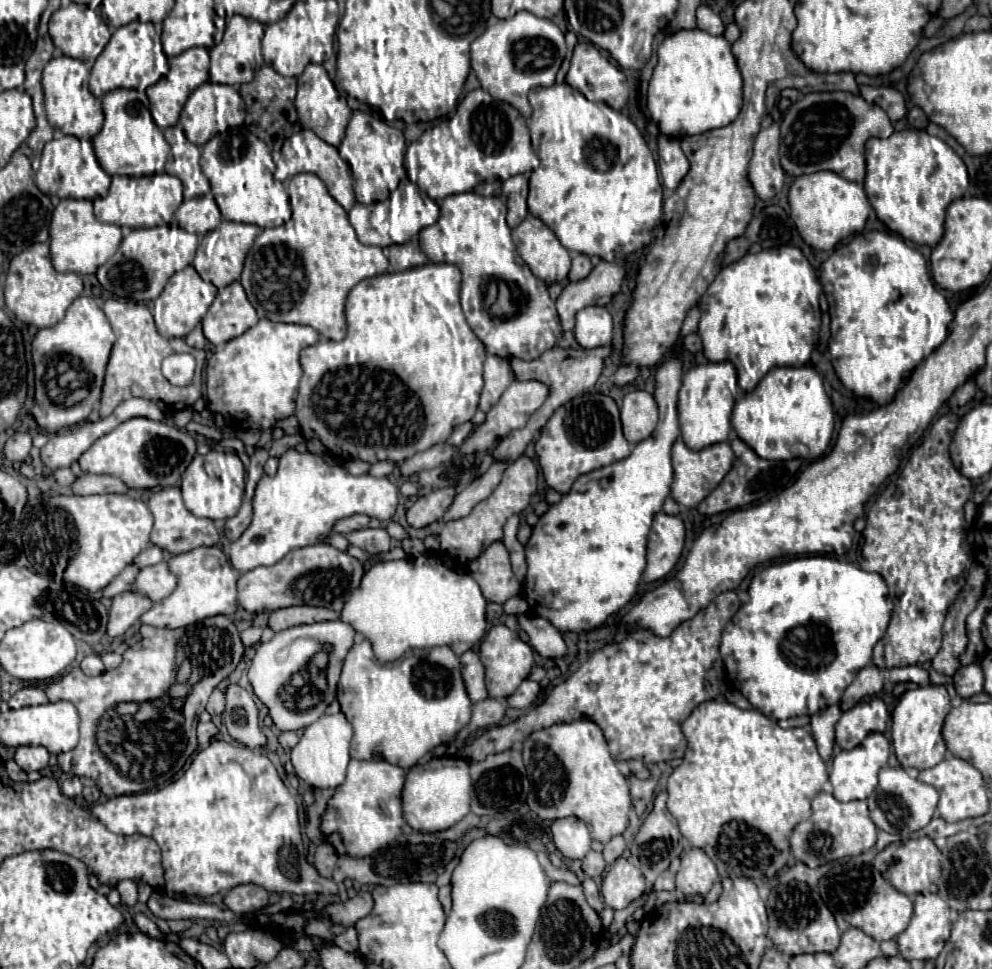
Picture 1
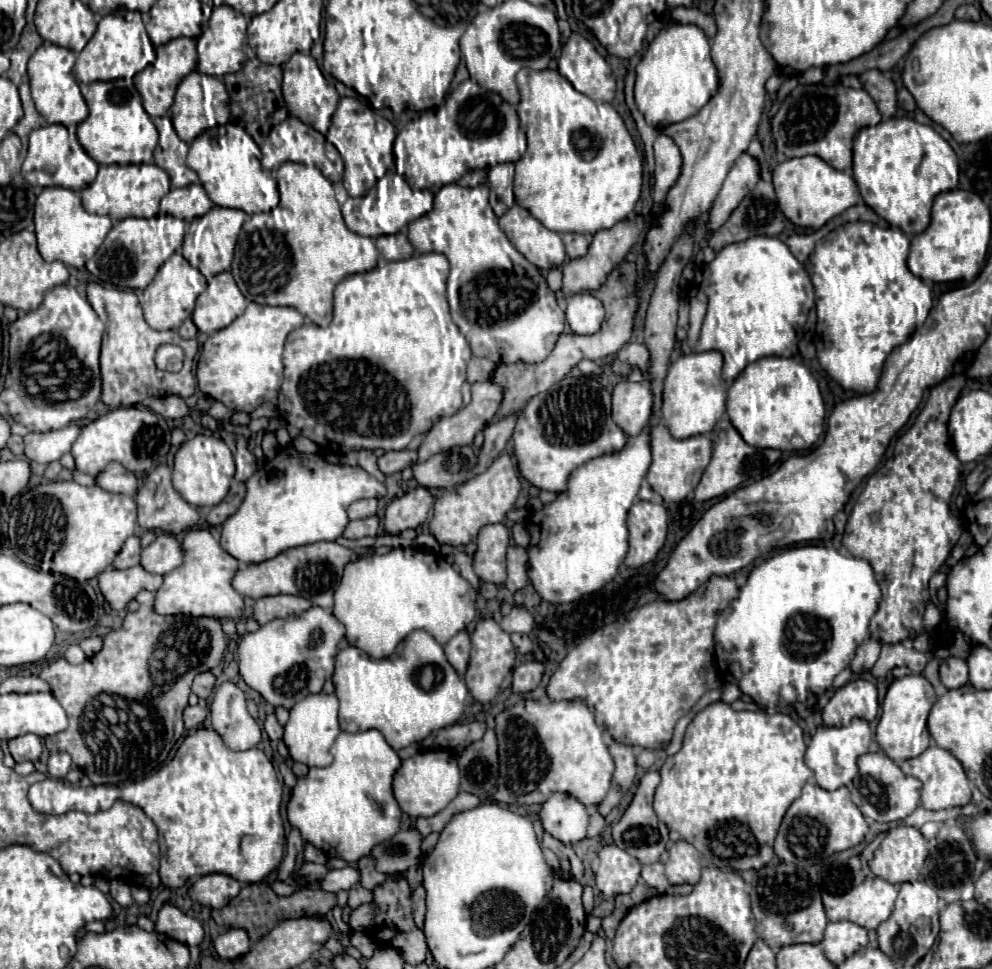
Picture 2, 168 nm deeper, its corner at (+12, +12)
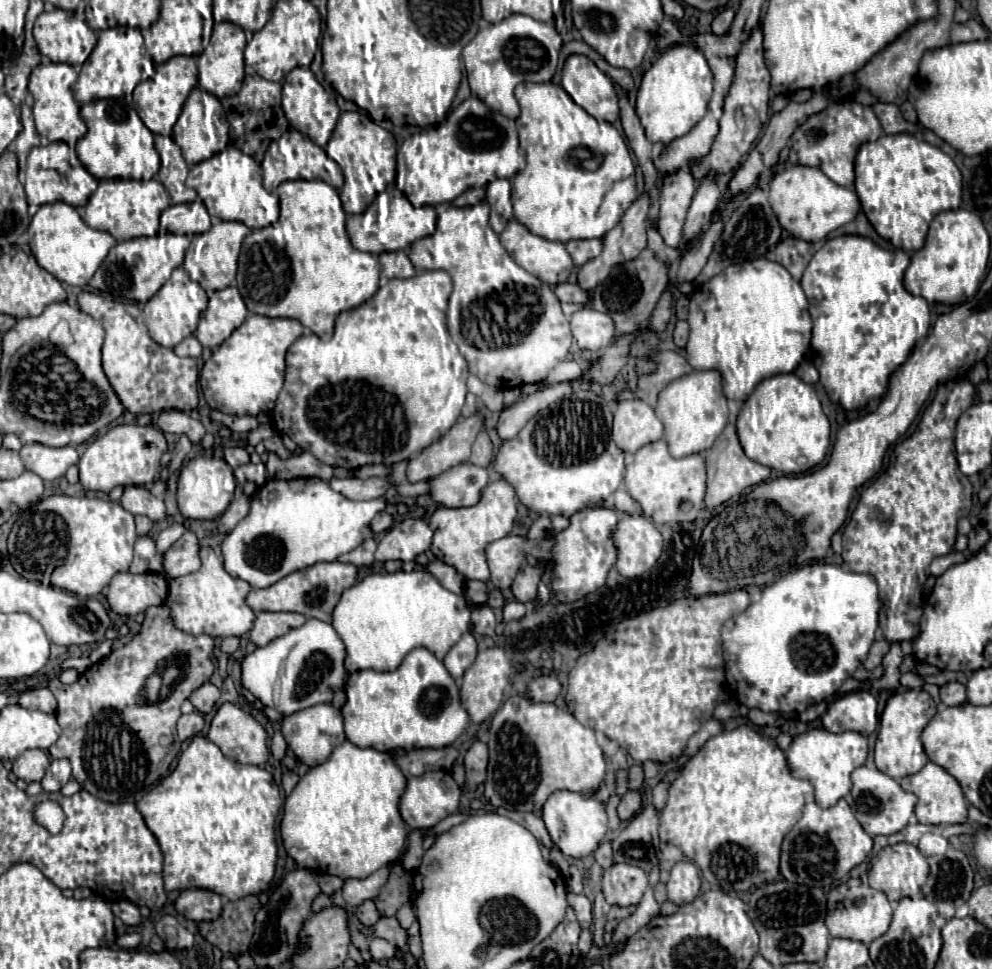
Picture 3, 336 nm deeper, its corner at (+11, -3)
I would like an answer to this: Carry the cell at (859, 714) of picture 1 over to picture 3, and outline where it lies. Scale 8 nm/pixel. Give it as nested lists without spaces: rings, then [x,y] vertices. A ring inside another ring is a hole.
[[[864,689],[849,692],[836,699],[823,715],[823,727],[833,733],[857,731],[863,735],[871,735],[877,725],[877,699]]]

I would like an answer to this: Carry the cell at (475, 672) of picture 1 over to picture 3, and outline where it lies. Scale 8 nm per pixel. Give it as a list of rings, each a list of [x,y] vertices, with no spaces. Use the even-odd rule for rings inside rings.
[[[465,633],[457,645],[451,647],[451,651],[445,655],[445,667],[453,675],[453,679],[461,679],[463,673],[469,669],[477,655],[477,643],[471,633]]]

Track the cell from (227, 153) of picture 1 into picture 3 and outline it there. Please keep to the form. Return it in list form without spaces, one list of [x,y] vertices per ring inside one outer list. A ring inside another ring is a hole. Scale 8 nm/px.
[[[227,147],[191,167],[185,183],[197,191],[209,215],[223,221],[239,221],[251,229],[261,229],[279,219],[279,197],[263,187],[261,165],[237,147]]]

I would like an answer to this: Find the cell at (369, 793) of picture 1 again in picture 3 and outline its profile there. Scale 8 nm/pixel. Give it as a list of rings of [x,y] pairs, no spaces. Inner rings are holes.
[[[343,741],[329,761],[307,771],[285,801],[285,813],[281,819],[281,837],[285,851],[301,865],[317,873],[337,875],[341,879],[365,879],[381,867],[399,859],[401,849],[407,843],[407,827],[399,813],[399,797],[405,789],[405,775],[389,753],[377,749],[361,749],[349,741]]]

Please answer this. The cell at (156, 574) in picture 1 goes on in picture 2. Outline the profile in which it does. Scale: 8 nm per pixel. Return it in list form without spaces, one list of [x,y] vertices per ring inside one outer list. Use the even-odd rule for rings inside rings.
[[[160,534],[142,550],[142,566],[152,574],[168,574],[184,562],[182,542],[174,534]]]

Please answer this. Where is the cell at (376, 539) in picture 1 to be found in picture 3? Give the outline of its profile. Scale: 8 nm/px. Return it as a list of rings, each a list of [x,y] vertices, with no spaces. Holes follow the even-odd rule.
[[[367,539],[367,541],[363,541],[359,547],[355,547],[353,551],[341,555],[339,559],[345,561],[345,563],[353,563],[353,565],[357,565],[357,567],[361,567],[361,565],[367,565],[367,567],[369,567],[369,565],[373,563],[373,553],[375,553],[375,549],[377,549],[377,541],[375,541],[375,539]]]

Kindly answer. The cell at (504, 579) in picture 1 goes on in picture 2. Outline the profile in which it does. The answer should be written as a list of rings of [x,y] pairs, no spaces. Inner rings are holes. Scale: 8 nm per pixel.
[[[504,524],[484,526],[478,534],[478,550],[474,554],[474,570],[484,582],[504,584],[506,580],[506,548],[510,546],[510,530]]]

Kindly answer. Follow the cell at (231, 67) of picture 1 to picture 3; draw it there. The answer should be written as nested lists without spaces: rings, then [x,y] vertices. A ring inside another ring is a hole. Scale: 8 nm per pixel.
[[[219,23],[213,27],[211,43],[205,47],[205,51],[197,59],[199,67],[199,87],[203,91],[209,91],[215,97],[227,97],[235,95],[241,89],[243,75],[245,75],[245,63],[243,63],[243,51],[245,51],[245,31],[233,23]]]

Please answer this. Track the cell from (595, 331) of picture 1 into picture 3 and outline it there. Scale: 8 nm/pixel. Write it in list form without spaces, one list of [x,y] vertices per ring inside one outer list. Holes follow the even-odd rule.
[[[585,307],[571,315],[571,333],[581,349],[601,351],[613,343],[613,319],[609,319],[605,313]]]

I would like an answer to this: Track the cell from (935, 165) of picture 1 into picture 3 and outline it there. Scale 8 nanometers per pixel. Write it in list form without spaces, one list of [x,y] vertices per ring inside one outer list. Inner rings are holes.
[[[881,135],[873,143],[861,145],[854,162],[855,191],[861,207],[875,231],[903,251],[919,251],[931,219],[939,211],[961,205],[961,171],[949,155],[911,135]]]

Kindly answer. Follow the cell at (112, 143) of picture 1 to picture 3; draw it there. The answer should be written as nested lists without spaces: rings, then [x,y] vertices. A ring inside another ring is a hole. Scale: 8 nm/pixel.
[[[101,99],[93,103],[81,105],[81,117],[85,119],[87,133],[81,137],[76,144],[77,157],[85,165],[85,169],[95,177],[95,179],[153,179],[159,171],[159,153],[155,151],[153,145],[153,133],[145,127],[145,123],[139,119],[137,111],[123,99]]]

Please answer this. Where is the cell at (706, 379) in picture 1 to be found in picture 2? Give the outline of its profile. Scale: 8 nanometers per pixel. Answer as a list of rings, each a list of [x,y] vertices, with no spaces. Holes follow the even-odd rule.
[[[718,351],[684,354],[670,364],[662,386],[662,416],[674,438],[706,434],[726,410],[726,384],[722,382],[723,357]]]

